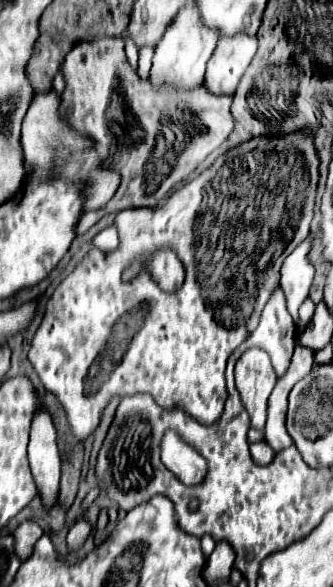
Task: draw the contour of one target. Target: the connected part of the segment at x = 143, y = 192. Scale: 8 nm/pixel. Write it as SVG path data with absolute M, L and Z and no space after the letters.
M88 38L74 46L74 50L64 58L60 72L64 76L66 88L62 92L60 100L60 114L66 118L66 122L78 130L82 136L94 142L94 148L98 150L98 156L102 158L102 168L118 170L122 176L122 182L114 194L114 198L108 202L108 208L98 212L86 212L78 226L76 234L84 234L94 222L102 218L104 212L118 212L124 208L140 208L140 206L156 206L160 200L168 196L168 192L182 182L188 174L196 170L196 166L212 152L216 150L232 132L234 122L230 116L230 96L212 96L206 92L206 88L192 90L190 94L154 94L150 90L150 82L142 82L138 74L132 70L124 56L124 42L122 38Z

